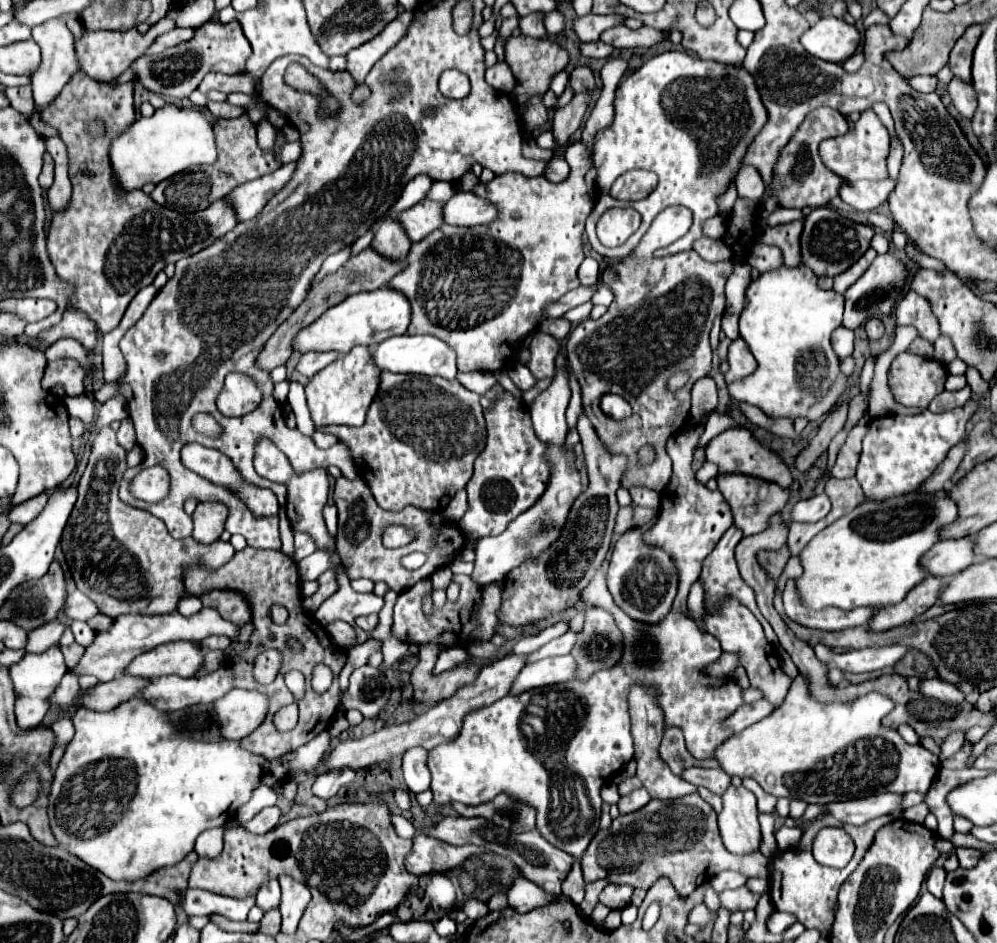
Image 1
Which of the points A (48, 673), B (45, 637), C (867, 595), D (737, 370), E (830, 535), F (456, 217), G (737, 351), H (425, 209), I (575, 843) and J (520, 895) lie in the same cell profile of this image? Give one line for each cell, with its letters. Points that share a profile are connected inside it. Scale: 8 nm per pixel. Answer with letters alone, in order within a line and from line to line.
A
B
C E
D G
F
H
I
J

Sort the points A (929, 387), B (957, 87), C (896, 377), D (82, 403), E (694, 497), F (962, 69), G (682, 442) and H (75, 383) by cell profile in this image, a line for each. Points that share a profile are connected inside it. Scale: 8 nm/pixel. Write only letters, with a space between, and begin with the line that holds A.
A C
B
D
E G
F
H

